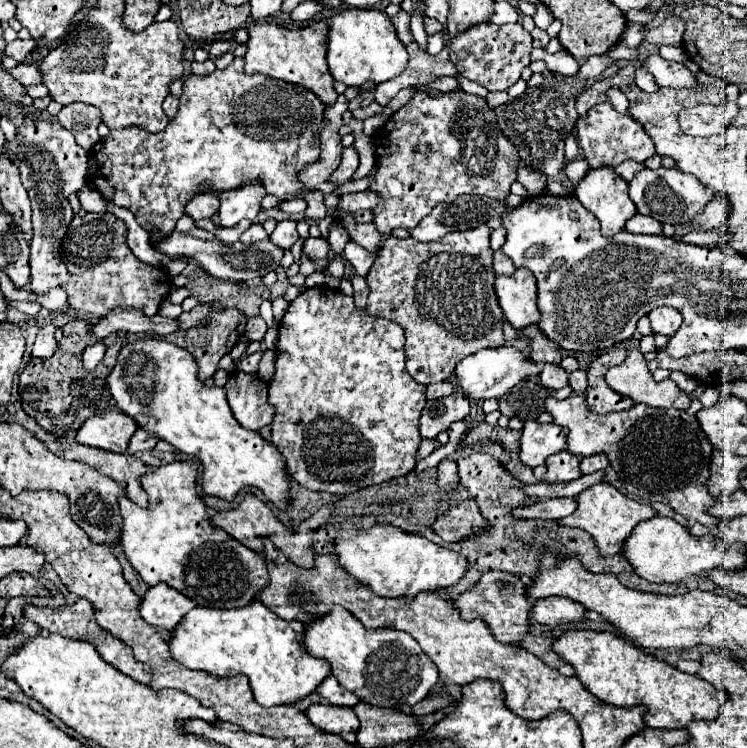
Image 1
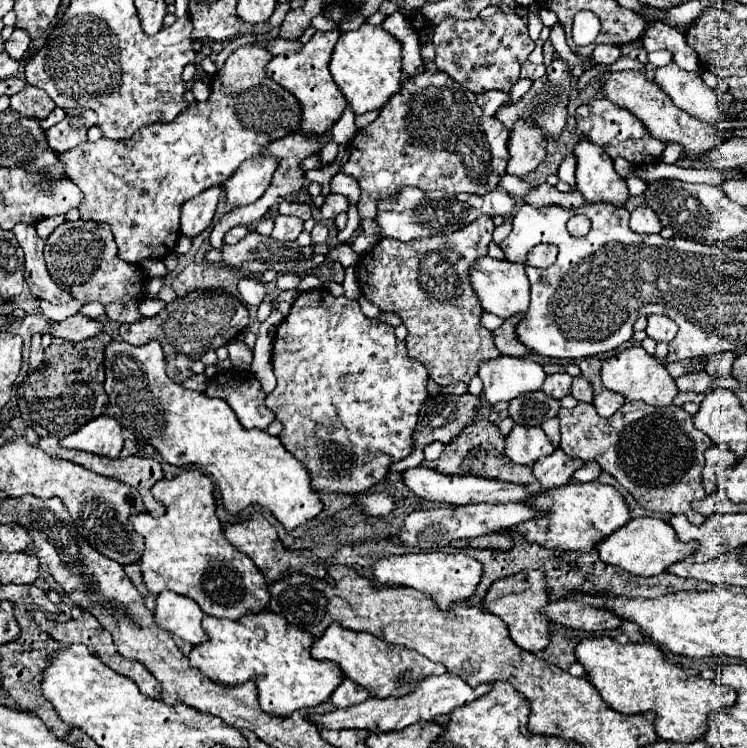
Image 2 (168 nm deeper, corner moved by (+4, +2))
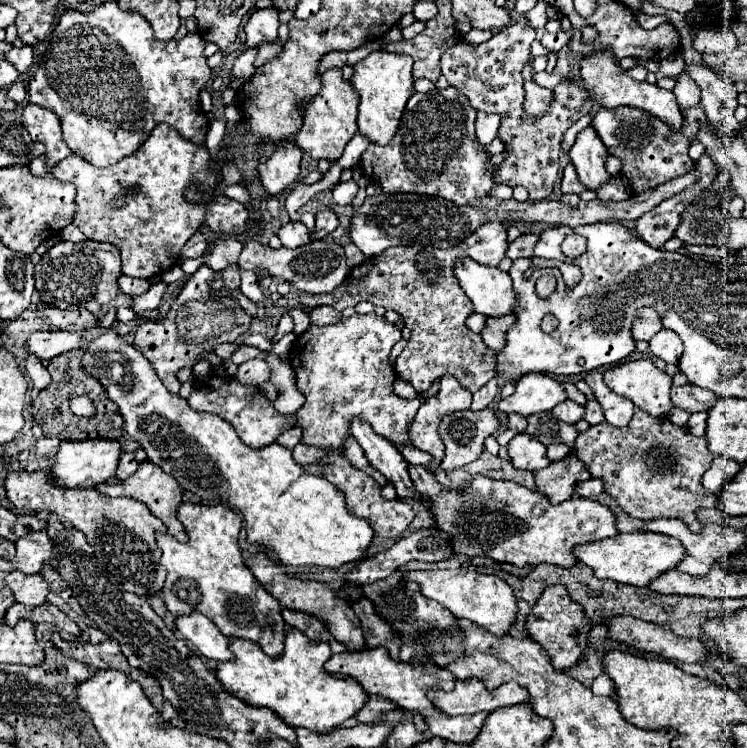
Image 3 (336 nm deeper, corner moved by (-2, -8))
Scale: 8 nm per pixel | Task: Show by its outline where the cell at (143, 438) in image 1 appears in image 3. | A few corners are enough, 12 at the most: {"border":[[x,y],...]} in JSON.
{"border":[[125,452],[119,460],[117,478],[127,478],[139,468],[135,456]]}

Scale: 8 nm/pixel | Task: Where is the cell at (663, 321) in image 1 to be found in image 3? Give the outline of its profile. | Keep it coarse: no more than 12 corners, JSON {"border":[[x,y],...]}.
{"border":[[673,330],[657,332],[651,352],[665,362],[679,362],[683,342]]}

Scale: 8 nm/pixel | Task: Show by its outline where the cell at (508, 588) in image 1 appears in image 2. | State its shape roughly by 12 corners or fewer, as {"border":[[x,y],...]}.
{"border":[[541,570],[497,580],[483,604],[519,648],[547,648]]}

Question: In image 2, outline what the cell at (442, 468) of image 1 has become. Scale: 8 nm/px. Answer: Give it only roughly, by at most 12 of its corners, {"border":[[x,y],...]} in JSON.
{"border":[[405,470],[417,496],[453,506],[525,502],[527,486]]}

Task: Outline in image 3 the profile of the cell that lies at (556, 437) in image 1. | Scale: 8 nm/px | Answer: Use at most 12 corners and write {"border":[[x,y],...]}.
{"border":[[529,434],[509,442],[519,470],[539,472],[551,464],[545,446]]}

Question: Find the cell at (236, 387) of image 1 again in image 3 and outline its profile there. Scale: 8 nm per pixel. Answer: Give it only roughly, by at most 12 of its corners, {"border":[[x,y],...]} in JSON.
{"border":[[207,378],[187,398],[251,448],[293,426],[257,386]]}

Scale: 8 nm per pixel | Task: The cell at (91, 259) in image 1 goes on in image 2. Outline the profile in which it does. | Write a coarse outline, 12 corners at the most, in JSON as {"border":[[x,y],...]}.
{"border":[[63,222],[45,240],[53,282],[109,320],[143,318],[143,270],[109,226]]}

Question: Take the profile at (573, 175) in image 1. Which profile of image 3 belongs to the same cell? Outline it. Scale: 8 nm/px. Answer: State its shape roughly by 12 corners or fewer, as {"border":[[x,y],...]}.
{"border":[[573,164],[563,170],[561,192],[581,194],[585,188],[577,178]]}

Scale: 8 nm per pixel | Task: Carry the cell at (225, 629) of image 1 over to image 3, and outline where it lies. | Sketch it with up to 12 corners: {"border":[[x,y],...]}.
{"border":[[287,630],[277,658],[231,638],[225,692],[329,732],[367,702],[329,644]]}

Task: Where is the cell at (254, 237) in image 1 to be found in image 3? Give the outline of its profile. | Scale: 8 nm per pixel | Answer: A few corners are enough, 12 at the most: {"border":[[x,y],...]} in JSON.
{"border":[[219,238],[205,258],[213,270],[237,264],[243,244]]}

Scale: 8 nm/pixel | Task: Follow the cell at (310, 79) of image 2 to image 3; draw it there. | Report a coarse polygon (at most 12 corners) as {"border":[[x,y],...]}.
{"border":[[339,68],[303,102],[293,142],[337,160],[357,132],[359,96]]}

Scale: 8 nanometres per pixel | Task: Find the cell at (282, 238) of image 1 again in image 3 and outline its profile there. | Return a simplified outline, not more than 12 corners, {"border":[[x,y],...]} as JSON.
{"border":[[291,220],[277,232],[285,248],[305,246],[309,230]]}

